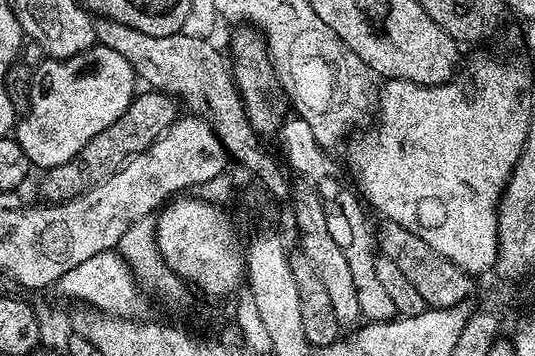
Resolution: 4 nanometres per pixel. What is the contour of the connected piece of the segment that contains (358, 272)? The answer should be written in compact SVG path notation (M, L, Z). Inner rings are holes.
M341 186L333 198L324 200L324 202L329 206L329 210L324 210L324 215L327 216L327 228L330 229L335 244L339 244L344 249L344 256L347 264L350 265L351 278L354 281L355 294L358 297L362 317L366 321L372 322L392 321L397 314L395 304L377 276L375 236L372 229L369 230L365 220L360 197L347 189L347 186Z

